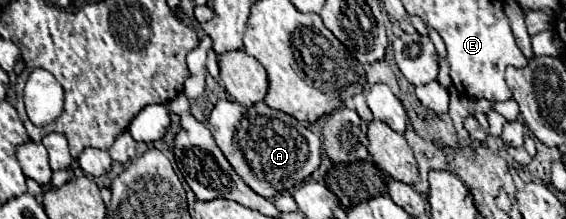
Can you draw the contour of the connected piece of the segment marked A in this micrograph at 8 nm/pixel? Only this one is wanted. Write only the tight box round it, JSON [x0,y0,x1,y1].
[206,99,320,197]

